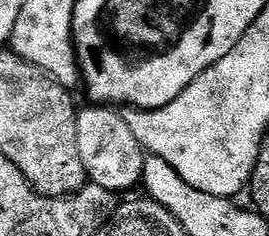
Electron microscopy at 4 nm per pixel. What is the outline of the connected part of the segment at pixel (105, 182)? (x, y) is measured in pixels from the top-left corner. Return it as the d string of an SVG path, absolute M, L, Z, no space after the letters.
M111 106L87 107L91 108L84 107L77 118L77 150L81 150L81 162L87 171L88 181L116 194L122 194L126 188L131 188L134 184L136 187L143 179L145 153L137 138L133 138L133 130L129 130L123 112Z

